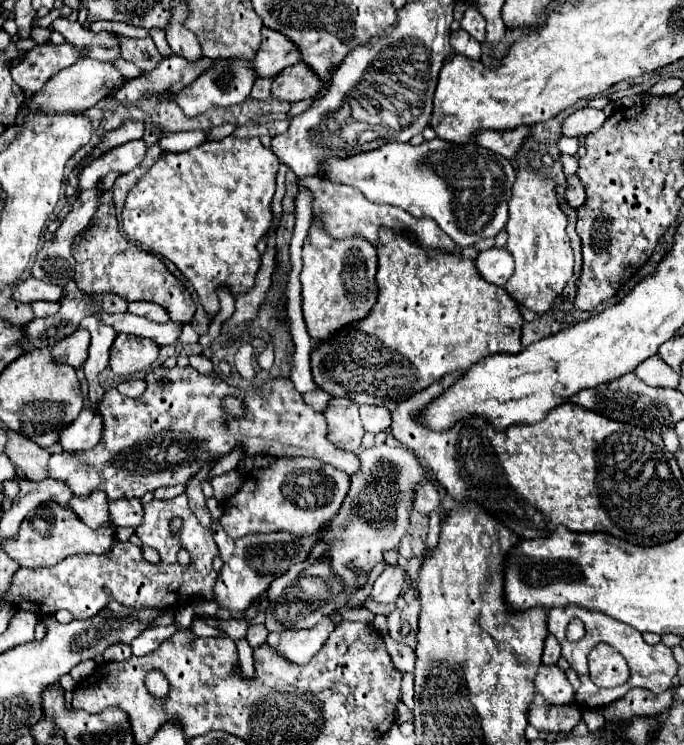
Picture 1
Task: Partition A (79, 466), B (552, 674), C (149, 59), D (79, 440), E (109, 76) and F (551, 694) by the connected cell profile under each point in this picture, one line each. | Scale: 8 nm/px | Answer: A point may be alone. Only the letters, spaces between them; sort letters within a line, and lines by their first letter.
A
B F
C
D
E

